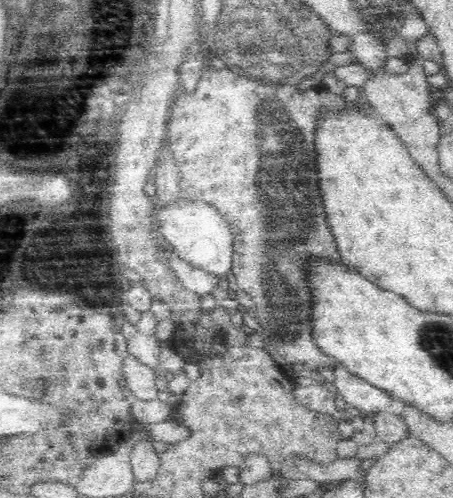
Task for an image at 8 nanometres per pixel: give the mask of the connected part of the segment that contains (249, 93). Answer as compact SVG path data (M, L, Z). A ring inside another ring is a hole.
M208 64L202 69L194 92L186 92L176 98L172 115L167 122L170 147L180 166L179 189L182 196L198 196L202 200L210 200L208 203L222 212L233 234L231 271L237 278L239 288L255 302L261 326L273 344L290 355L287 362L305 364L308 371L322 366L331 367L334 360L324 355L319 346L312 342L307 316L312 303L310 296L302 292L302 280L298 282L298 260L302 260L306 252L312 252L312 257L324 256L326 259L341 262L336 252L334 236L330 236L326 214L322 212L322 198L318 196L317 168L314 166L316 158L310 136L314 136L318 113L324 109L337 111L345 104L346 101L338 94L332 94L328 90L300 90L300 86L290 86L282 82L274 84L265 69L252 80L246 72L237 72L228 67L218 69ZM262 144L280 144L284 148L262 148Z

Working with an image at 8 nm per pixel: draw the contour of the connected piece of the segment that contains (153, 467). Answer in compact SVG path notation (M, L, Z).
M140 439L134 443L130 462L136 482L154 479L160 468L159 452L152 445L153 439Z

